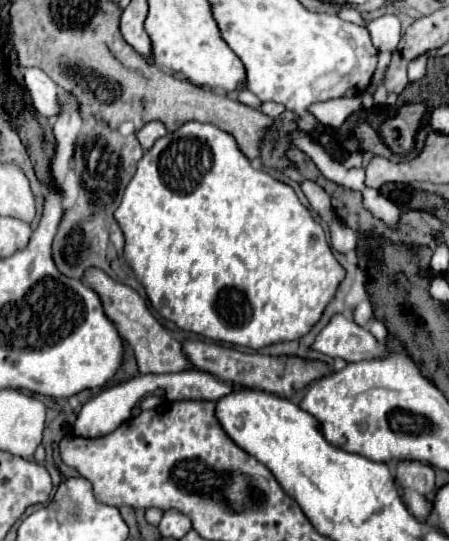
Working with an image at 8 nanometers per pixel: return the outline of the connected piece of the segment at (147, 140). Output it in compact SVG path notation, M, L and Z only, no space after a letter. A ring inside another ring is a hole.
M151 121L151 123L147 123L147 125L143 125L139 131L137 131L137 139L139 139L139 143L141 143L141 147L147 151L157 139L161 139L161 137L165 137L167 135L167 129L165 129L165 125L161 123L161 121Z

